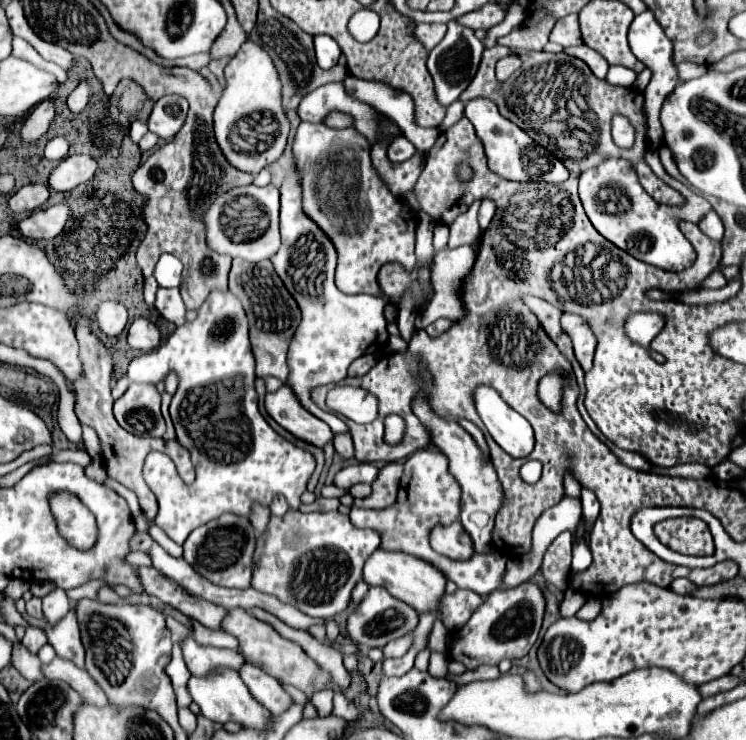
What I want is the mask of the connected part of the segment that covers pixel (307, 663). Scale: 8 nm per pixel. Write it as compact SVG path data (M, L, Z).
M231 609L229 611L227 619L223 621L223 631L231 633L233 637L239 639L239 651L245 657L247 663L261 665L263 671L267 671L269 675L281 679L283 683L295 685L307 697L311 697L315 691L321 691L321 689L329 687L329 681L327 681L329 675L325 671L321 671L315 665L315 661L297 643L293 643L289 639L283 639L271 625L267 625L267 623L251 617L243 609Z

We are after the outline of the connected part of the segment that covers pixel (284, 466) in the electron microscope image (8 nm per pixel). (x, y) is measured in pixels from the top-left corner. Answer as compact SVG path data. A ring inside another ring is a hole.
M213 289L207 301L199 307L197 319L189 325L177 327L165 343L159 347L137 355L127 369L127 377L135 383L159 383L169 371L175 371L179 377L177 393L173 395L169 415L175 425L177 441L191 453L193 467L197 471L197 479L191 485L191 491L179 493L179 507L159 507L155 523L171 537L175 543L183 545L187 535L207 521L219 517L221 513L237 513L249 517L253 505L269 507L271 501L281 493L289 501L289 509L299 509L301 495L305 493L307 481L315 471L315 457L277 435L263 415L257 409L257 393L255 393L255 361L249 341L249 321L241 301L231 291Z

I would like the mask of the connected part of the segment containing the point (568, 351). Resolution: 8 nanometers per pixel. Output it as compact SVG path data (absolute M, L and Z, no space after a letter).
M525 297L525 305L539 317L539 323L545 327L549 337L553 337L553 341L559 345L561 353L565 353L569 357L575 377L581 377L583 371L581 371L581 365L575 359L571 339L567 337L567 333L563 333L563 327L559 325L559 319L561 319L563 311L559 307L555 307L555 305L551 305L551 303L543 301L543 299L537 299L537 297Z

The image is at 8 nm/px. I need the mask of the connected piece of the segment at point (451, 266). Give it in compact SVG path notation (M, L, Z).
M461 245L451 251L439 251L435 255L431 279L437 289L437 295L427 305L425 313L421 313L415 319L417 329L425 329L429 323L433 323L439 317L449 317L449 319L463 317L459 285L467 277L473 261L475 261L473 245Z

